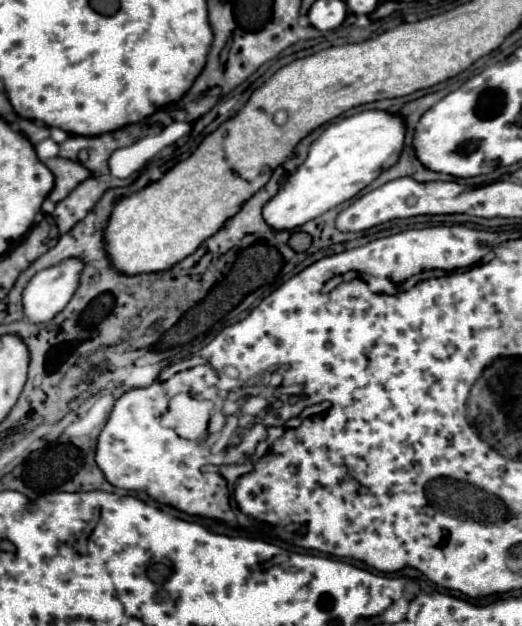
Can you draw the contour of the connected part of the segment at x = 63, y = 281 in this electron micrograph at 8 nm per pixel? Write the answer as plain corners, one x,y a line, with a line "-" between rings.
64,261
62,265
56,265
56,267
36,273
28,281
28,285
24,287
24,293
22,293
22,307
24,307
26,321
46,323
54,315
58,315
68,305
70,297
74,295
74,289
78,287
78,273
80,271
82,271
82,265
78,265
78,261

